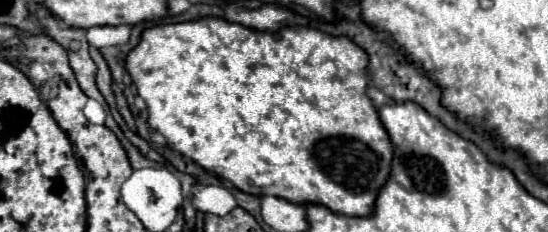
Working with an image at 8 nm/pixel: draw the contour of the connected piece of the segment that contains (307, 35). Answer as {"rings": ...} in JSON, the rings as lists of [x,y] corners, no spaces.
{"rings":[[[202,17],[186,23],[154,25],[142,31],[140,43],[126,55],[126,71],[136,85],[138,95],[146,101],[148,125],[162,133],[174,151],[196,161],[202,169],[230,179],[240,191],[252,195],[274,195],[288,199],[292,203],[320,203],[340,215],[370,215],[374,209],[374,199],[380,187],[390,175],[392,143],[380,123],[378,111],[366,95],[368,75],[366,75],[366,53],[346,37],[332,37],[310,27],[282,27],[274,31],[256,31],[240,23],[232,23],[222,17]]]}

